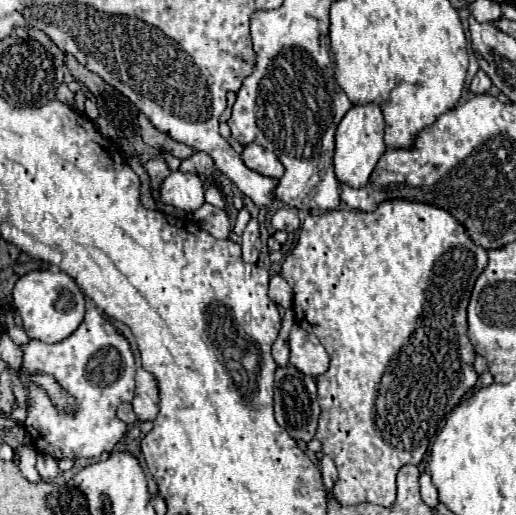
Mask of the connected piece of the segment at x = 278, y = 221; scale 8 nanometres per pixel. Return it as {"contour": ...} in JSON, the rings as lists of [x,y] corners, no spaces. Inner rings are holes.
{"contour":[[[280,208],[272,214],[272,226],[276,230],[284,230],[284,232],[296,232],[300,228],[300,218],[296,210],[290,208]]]}

